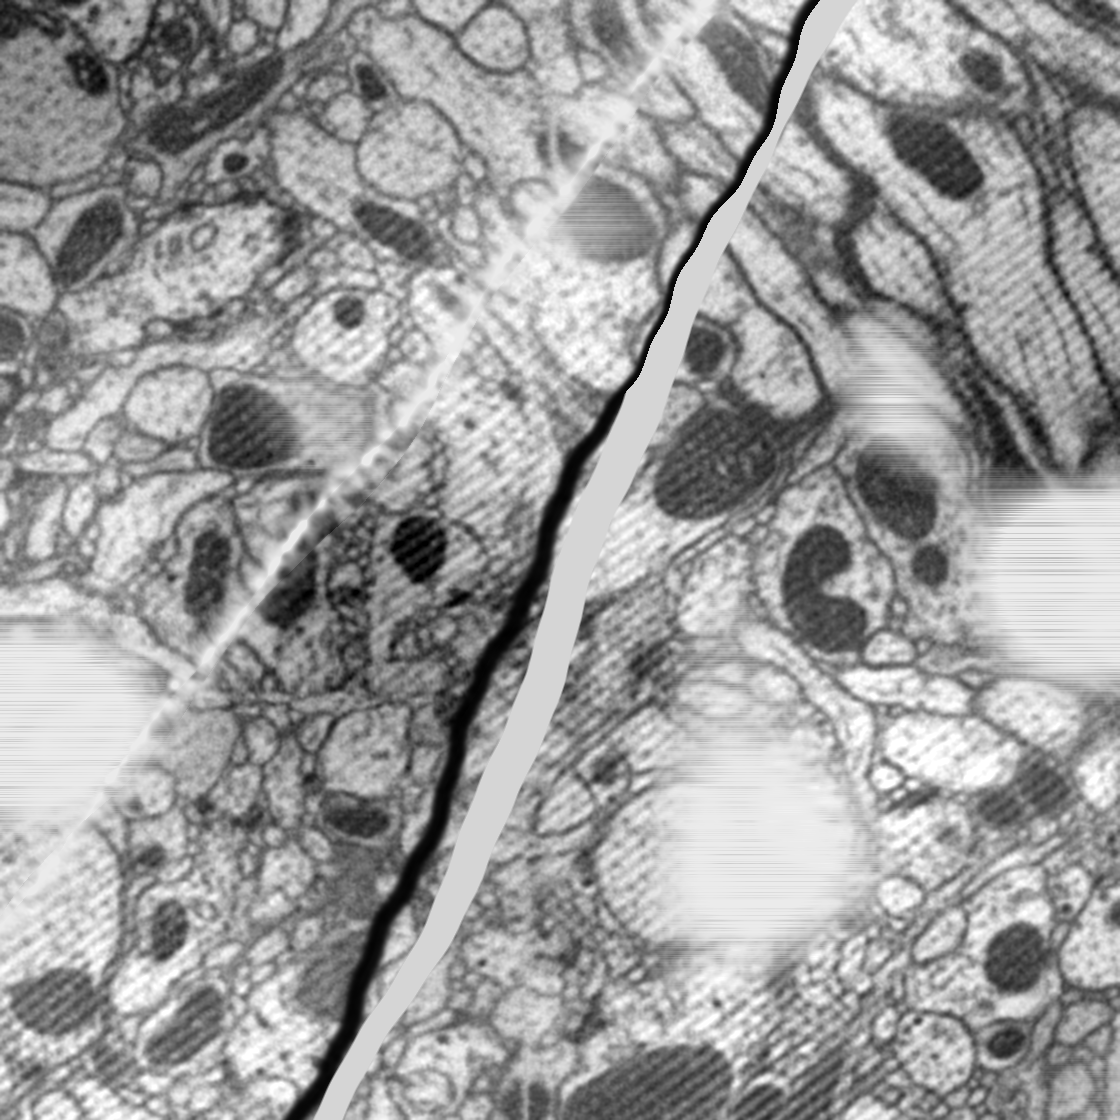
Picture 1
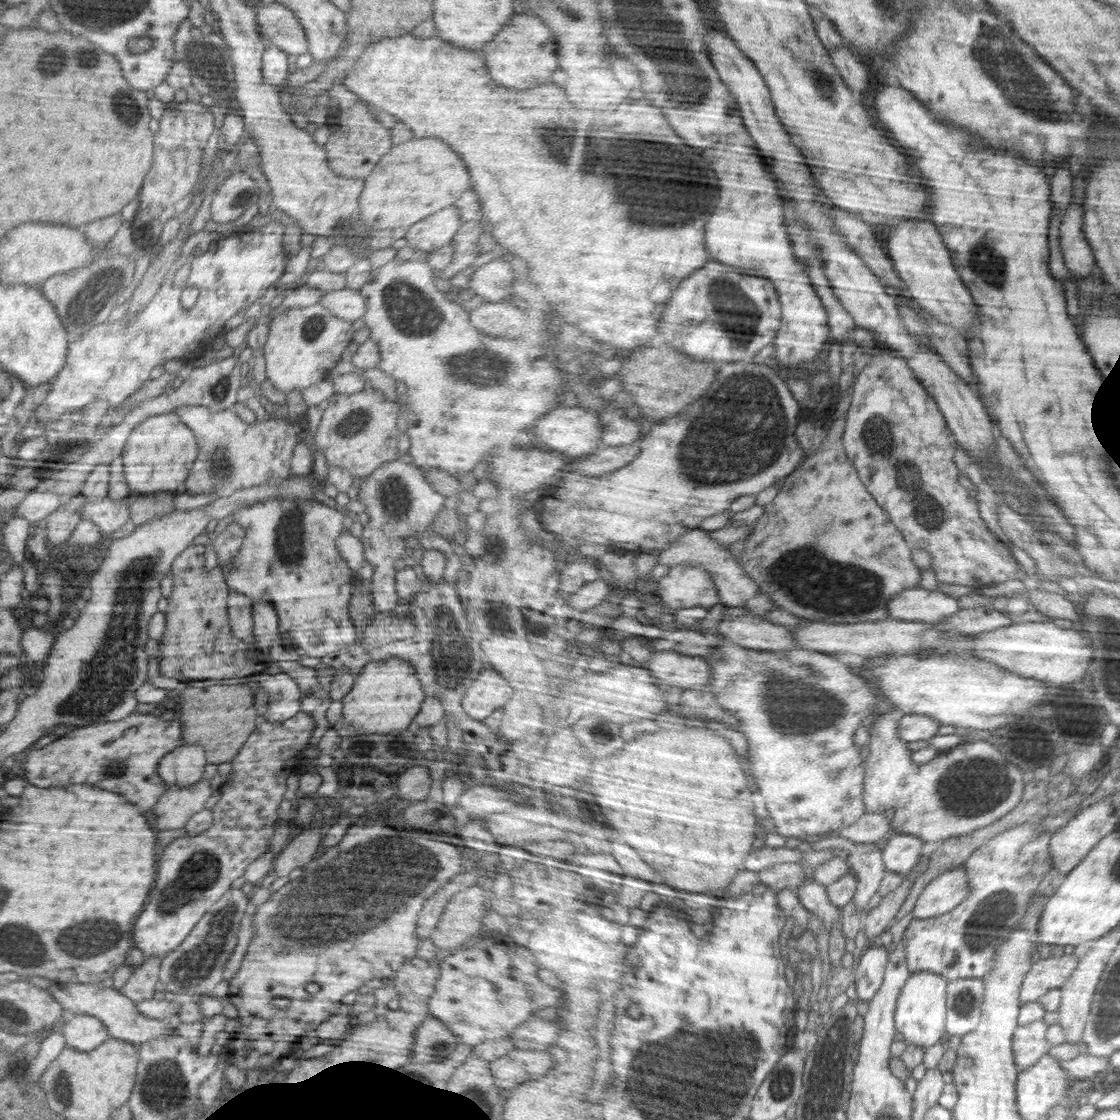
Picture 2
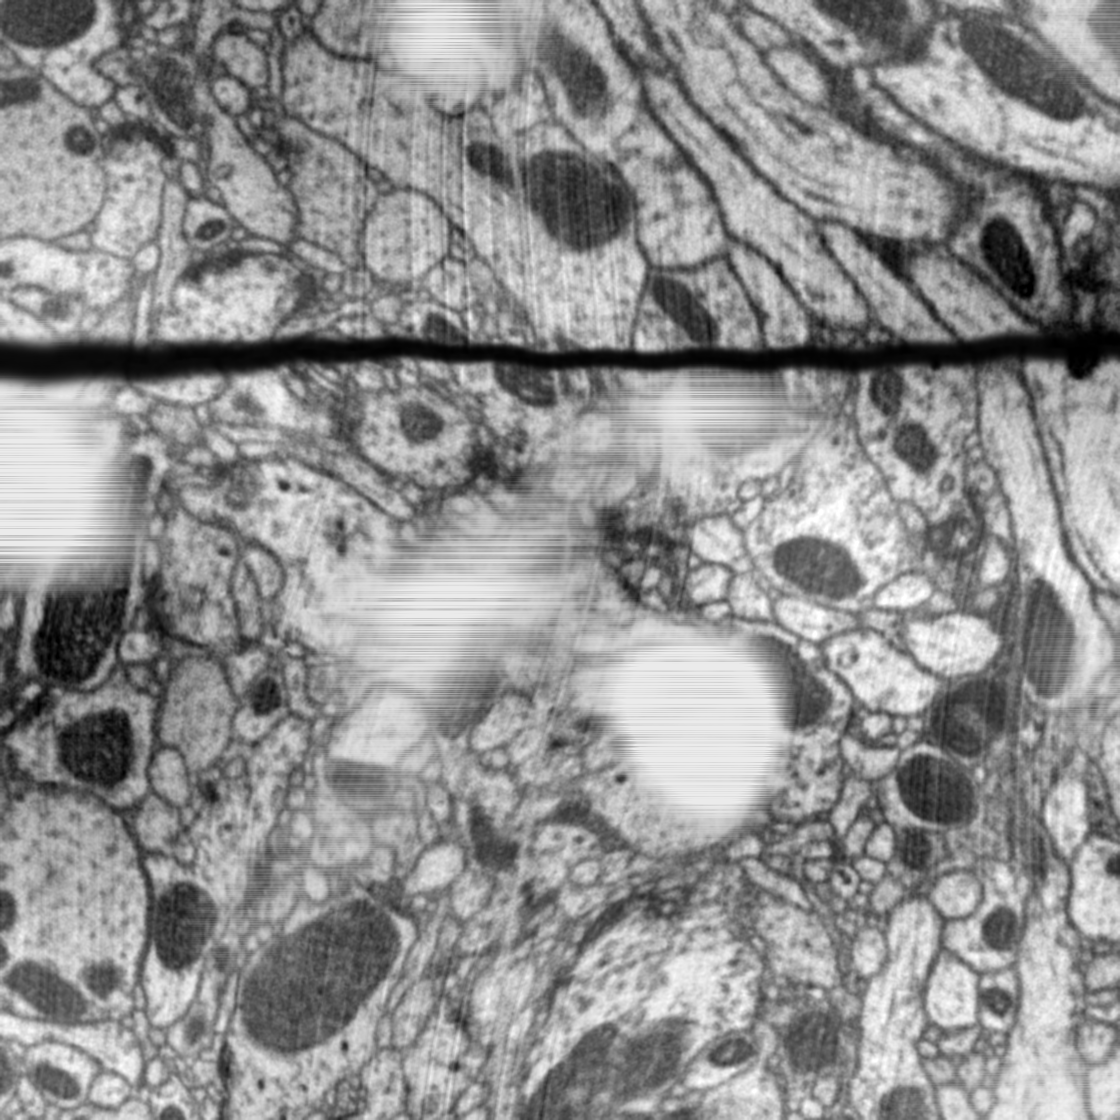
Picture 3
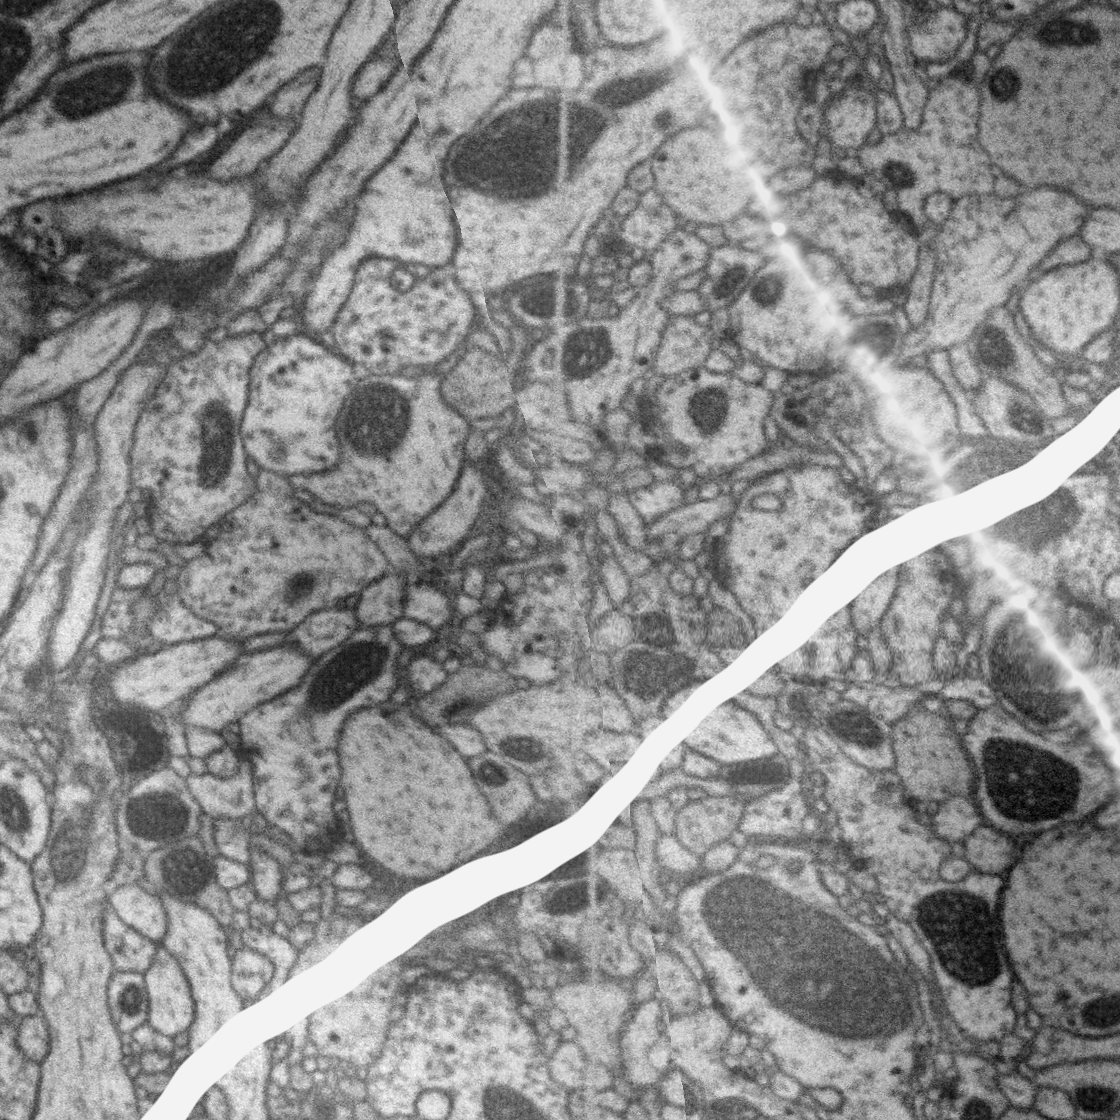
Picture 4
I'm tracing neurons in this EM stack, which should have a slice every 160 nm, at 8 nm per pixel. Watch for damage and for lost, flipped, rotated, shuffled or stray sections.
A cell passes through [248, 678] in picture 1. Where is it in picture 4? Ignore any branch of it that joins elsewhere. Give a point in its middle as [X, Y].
[872, 601]

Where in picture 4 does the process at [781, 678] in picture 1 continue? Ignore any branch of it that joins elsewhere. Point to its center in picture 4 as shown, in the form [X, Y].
[382, 602]

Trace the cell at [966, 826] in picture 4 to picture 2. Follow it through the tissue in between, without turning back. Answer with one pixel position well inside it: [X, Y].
[181, 767]

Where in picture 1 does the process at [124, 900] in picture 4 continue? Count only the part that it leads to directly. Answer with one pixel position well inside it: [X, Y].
[945, 934]

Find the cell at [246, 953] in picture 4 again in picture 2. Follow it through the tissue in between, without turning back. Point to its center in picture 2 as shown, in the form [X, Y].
[870, 975]

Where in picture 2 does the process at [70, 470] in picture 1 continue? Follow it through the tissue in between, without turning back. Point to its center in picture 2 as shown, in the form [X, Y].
[107, 517]

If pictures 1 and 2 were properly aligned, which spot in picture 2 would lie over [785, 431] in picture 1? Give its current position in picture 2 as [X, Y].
[798, 408]

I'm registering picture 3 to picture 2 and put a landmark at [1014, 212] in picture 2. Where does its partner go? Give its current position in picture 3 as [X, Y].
[1025, 211]

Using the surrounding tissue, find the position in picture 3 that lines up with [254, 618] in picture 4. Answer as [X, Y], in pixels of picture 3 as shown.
[849, 586]

